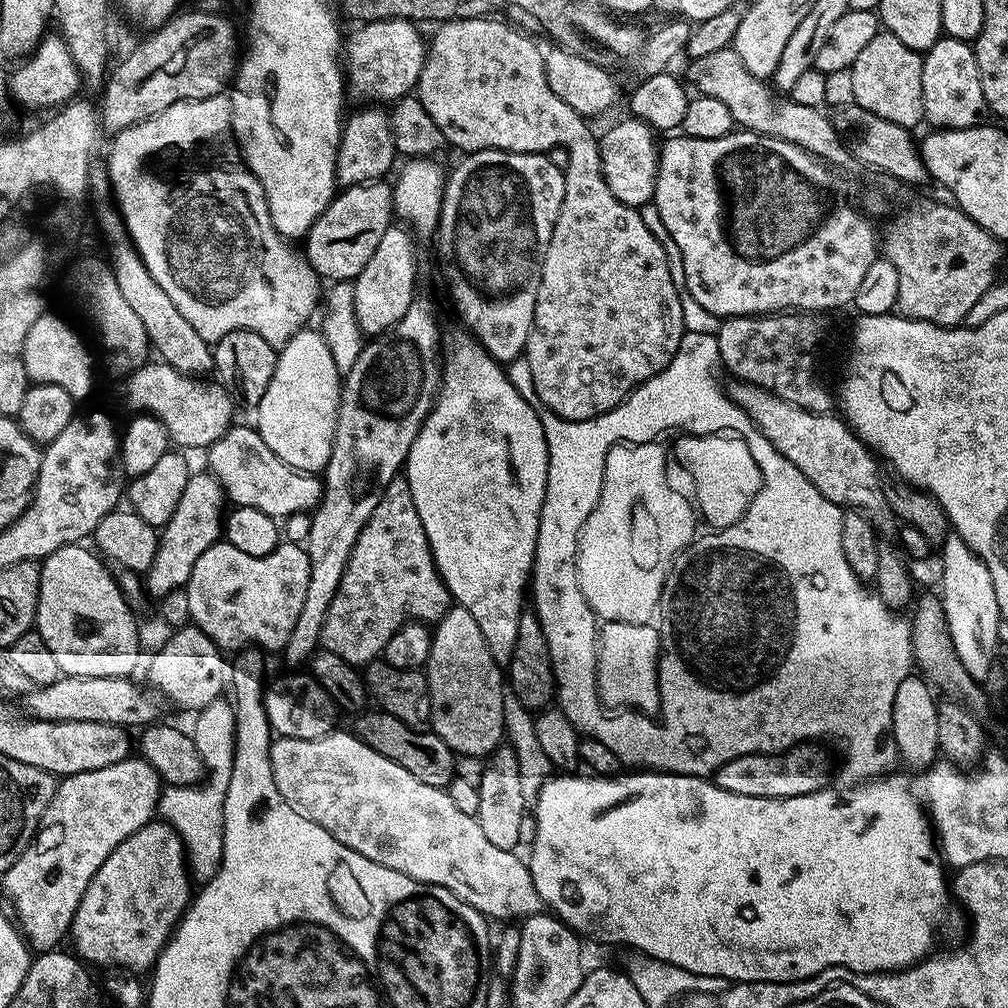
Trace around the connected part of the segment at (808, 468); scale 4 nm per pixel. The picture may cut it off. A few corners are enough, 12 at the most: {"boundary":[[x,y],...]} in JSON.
{"boundary":[[726,391],[830,502],[897,535],[877,457],[839,415]]}

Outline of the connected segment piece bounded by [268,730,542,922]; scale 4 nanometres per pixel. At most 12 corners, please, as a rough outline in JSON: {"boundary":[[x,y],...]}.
{"boundary":[[333,730],[271,741],[276,792],[342,848],[493,921],[528,865],[445,789]]}

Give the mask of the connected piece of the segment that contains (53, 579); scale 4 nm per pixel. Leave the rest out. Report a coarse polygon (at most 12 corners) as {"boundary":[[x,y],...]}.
{"boundary":[[95,551],[44,557],[35,635],[63,675],[131,677],[140,632]]}

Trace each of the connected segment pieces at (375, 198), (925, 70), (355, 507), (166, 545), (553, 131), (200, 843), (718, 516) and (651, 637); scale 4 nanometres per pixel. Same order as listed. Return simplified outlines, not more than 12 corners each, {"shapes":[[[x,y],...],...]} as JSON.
{"shapes":[[[393,187],[337,193],[302,246],[309,269],[353,281],[394,220]],[[944,36],[922,56],[924,120],[986,116],[975,47]],[[413,299],[343,377],[310,586],[307,665],[344,568],[440,391],[442,331]],[[189,475],[142,580],[153,598],[187,585],[221,539],[223,489]],[[430,36],[445,141],[565,147],[522,358],[564,420],[617,408],[685,334],[662,242],[607,186],[542,48]],[[231,699],[195,713],[205,777],[165,787],[158,816],[184,844],[193,881],[220,871],[234,770]],[[684,434],[701,517],[729,528],[761,486],[736,437]],[[655,623],[598,640],[600,699],[660,710]]]}

